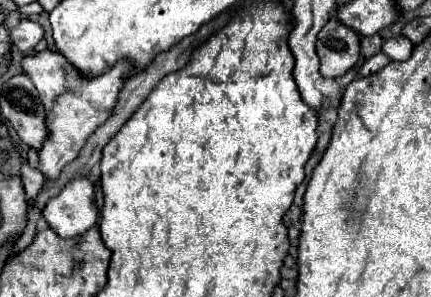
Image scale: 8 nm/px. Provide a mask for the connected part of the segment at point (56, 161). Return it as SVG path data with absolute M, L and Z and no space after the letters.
M55 50L29 54L23 58L21 66L23 66L23 72L35 84L39 92L39 100L43 102L43 108L45 108L47 140L39 150L37 168L45 176L45 180L55 180L61 174L61 170L77 158L79 150L83 148L87 138L95 132L95 128L101 126L101 122L105 122L111 116L113 106L117 102L117 94L123 88L123 72L127 72L129 66L125 62L119 62L119 66L115 66L113 70L93 80L85 80Z

